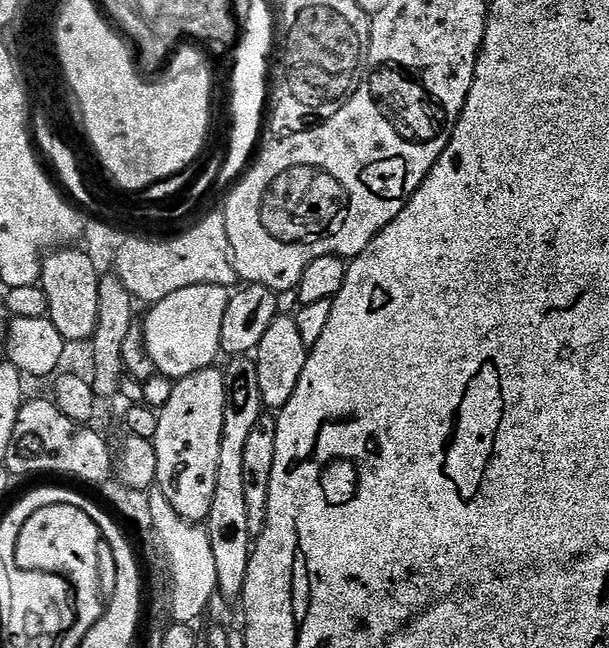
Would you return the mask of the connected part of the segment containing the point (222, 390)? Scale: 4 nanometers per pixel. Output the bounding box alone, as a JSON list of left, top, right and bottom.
[152,366,227,522]

